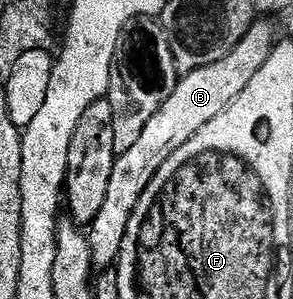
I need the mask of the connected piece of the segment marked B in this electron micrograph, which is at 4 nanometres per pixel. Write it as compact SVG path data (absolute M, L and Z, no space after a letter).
M258 18L243 33L239 45L227 53L227 57L219 57L219 61L211 61L211 65L203 65L203 69L195 69L191 73L181 75L175 89L167 101L147 121L143 133L127 149L127 153L117 156L115 169L111 169L111 181L107 181L107 197L103 197L103 205L93 223L88 224L87 238L91 249L91 261L98 272L108 271L114 266L123 249L123 237L127 233L127 225L131 221L131 213L135 213L135 205L139 205L139 197L143 197L143 189L151 185L155 173L163 169L163 161L175 153L175 149L183 149L207 121L215 121L247 85L255 78L255 73L263 69L267 57L271 57L271 49L275 42L273 27L268 18Z

